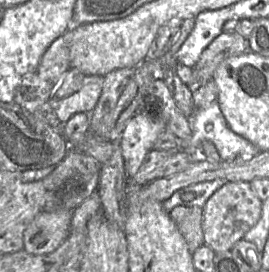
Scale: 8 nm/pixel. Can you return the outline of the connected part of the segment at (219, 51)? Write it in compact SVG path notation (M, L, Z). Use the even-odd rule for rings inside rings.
M236 30L222 32L202 52L199 61L193 67L192 78L188 83L193 92L208 81L219 64L229 57L239 56L248 51L247 38L241 36Z

